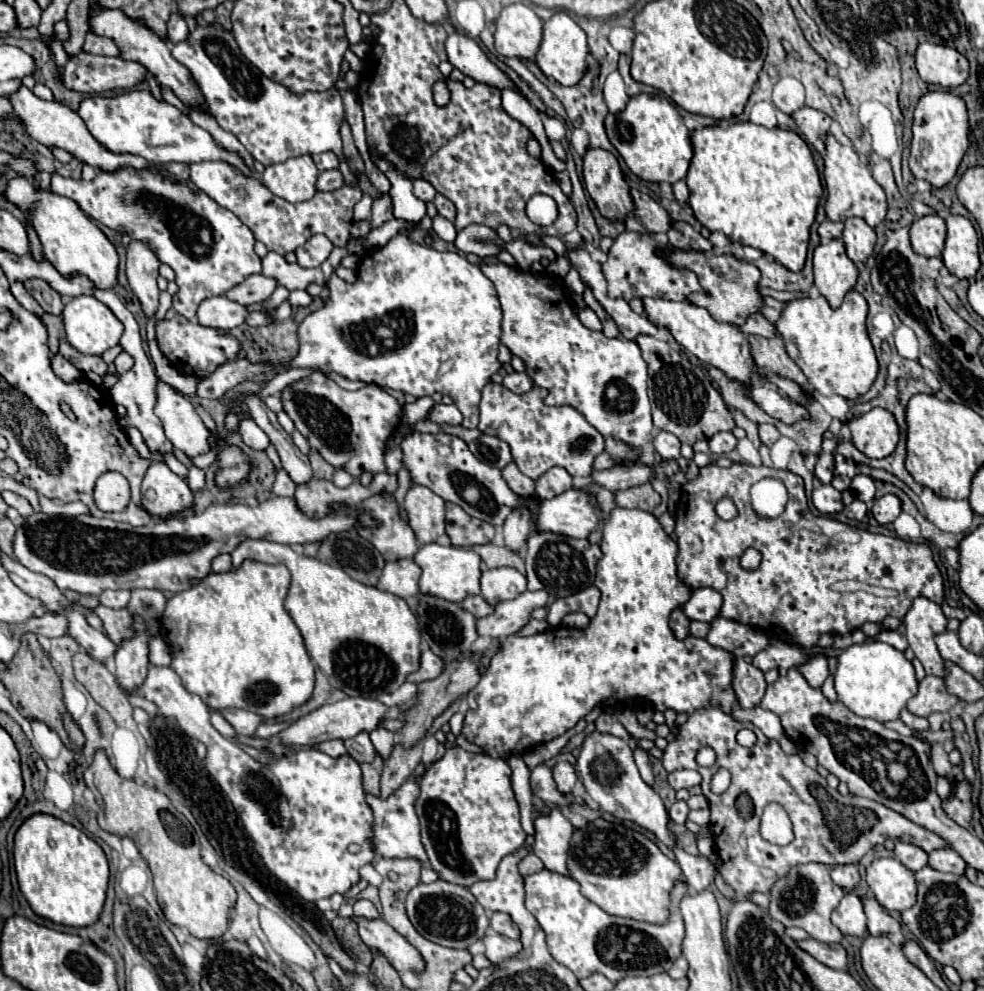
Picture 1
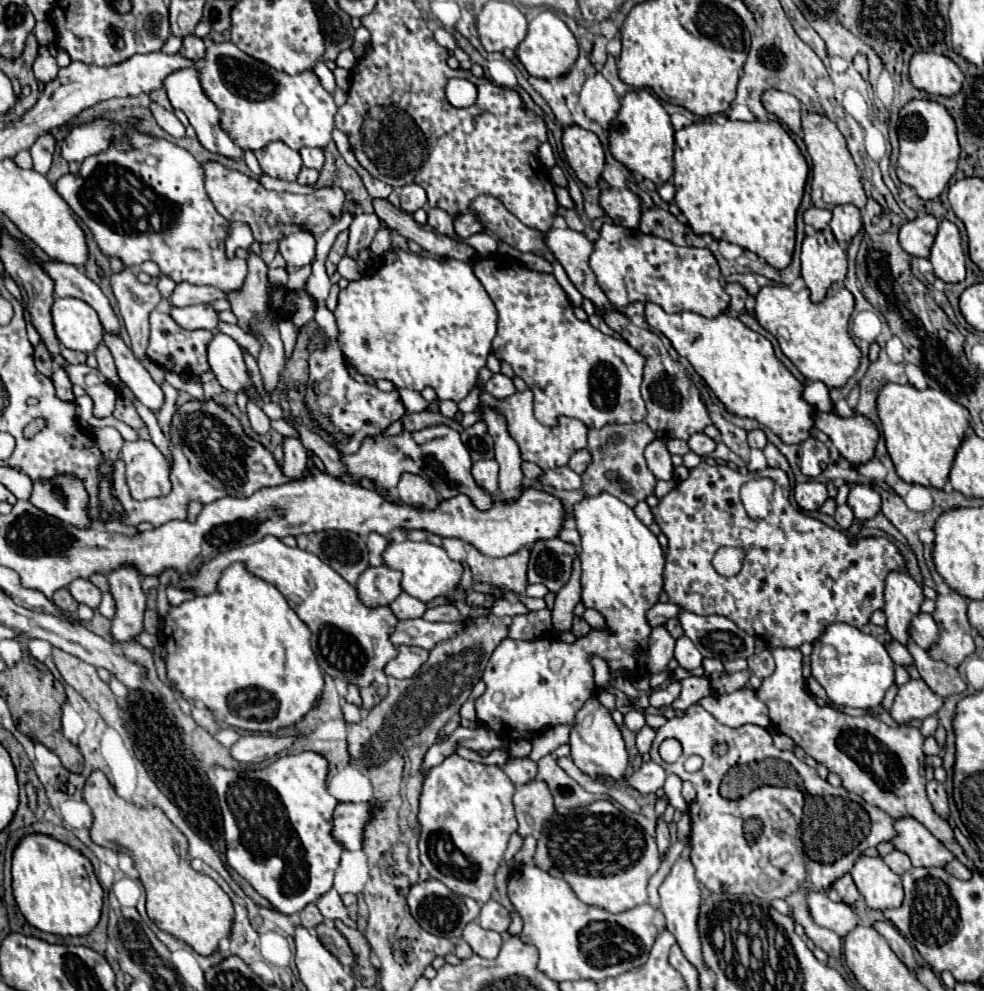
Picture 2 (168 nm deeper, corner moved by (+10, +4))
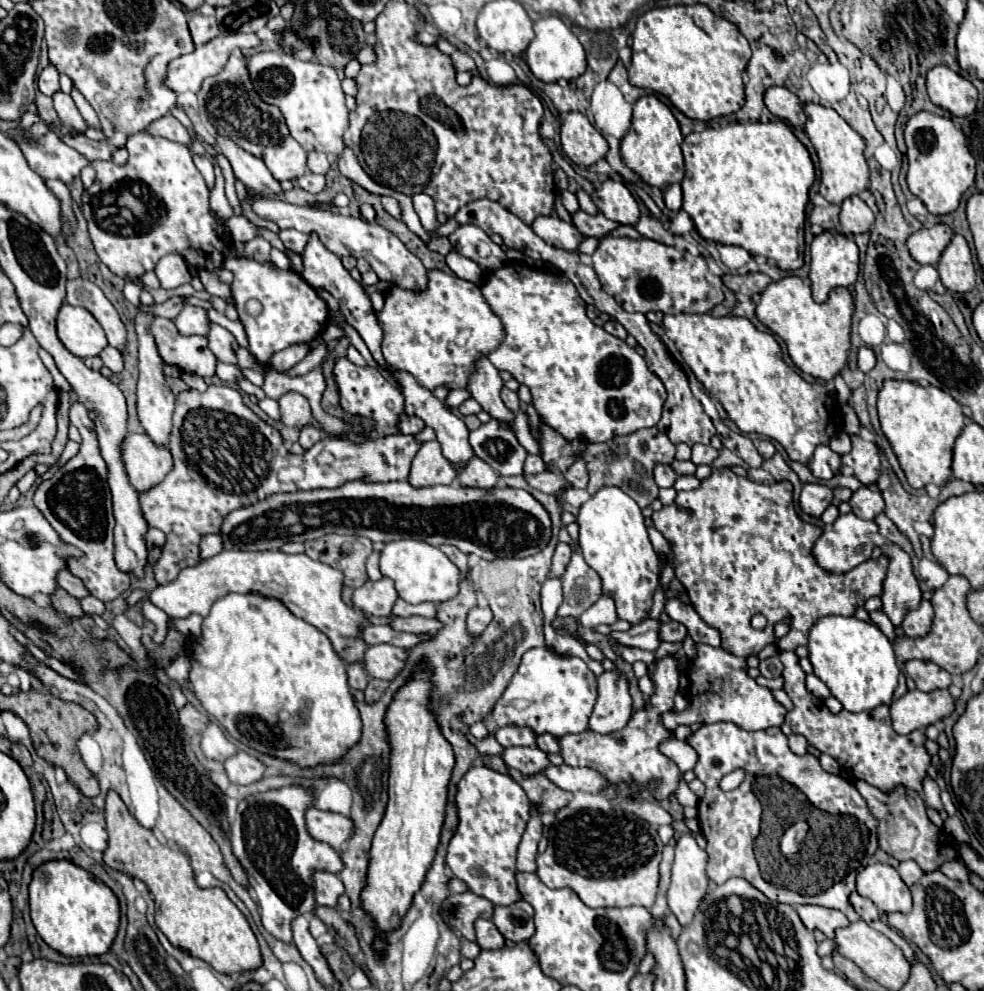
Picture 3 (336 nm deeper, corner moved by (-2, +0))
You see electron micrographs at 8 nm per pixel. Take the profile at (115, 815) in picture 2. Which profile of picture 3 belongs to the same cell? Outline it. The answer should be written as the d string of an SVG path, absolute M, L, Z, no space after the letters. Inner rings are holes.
M108 791L106 795L106 831L108 847L104 851L104 863L132 877L140 877L148 885L156 901L156 925L172 945L226 975L256 969L262 963L256 935L242 911L220 887L198 887L188 857L180 849L160 843L152 829L144 829L116 791Z

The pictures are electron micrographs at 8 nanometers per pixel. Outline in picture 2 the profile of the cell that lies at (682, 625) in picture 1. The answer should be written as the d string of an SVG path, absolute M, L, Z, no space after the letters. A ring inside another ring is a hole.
M662 625L652 629L648 641L648 659L646 659L648 671L662 673L672 657L674 657L674 639L670 637L670 633Z

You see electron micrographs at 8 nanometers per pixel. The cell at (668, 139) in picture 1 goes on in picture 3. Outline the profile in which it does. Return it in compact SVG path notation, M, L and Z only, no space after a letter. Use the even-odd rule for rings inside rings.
M644 95L634 103L632 127L622 137L622 159L642 177L642 181L664 191L668 185L684 179L684 159L680 151L682 141L684 135L680 133L680 125L672 111L656 95Z

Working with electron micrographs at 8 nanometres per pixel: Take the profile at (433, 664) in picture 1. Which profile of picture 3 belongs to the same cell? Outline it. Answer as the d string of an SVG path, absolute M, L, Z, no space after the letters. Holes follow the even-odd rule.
M372 645L364 657L368 673L374 675L376 679L386 681L392 681L392 677L396 677L396 673L404 669L406 661L408 661L408 649L394 645Z

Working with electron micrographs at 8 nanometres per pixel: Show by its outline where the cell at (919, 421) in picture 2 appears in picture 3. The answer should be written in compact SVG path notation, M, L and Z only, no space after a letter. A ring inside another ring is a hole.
M890 379L884 381L878 393L878 415L882 431L914 489L922 489L928 483L940 487L952 479L952 449L966 425L962 405L952 395L932 385L922 387L912 381Z

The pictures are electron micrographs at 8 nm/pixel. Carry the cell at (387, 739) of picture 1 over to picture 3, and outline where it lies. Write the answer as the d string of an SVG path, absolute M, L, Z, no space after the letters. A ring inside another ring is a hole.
M354 663L354 665L348 665L348 685L356 691L364 691L366 689L366 675L364 675L364 669L360 663Z

